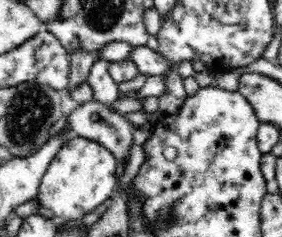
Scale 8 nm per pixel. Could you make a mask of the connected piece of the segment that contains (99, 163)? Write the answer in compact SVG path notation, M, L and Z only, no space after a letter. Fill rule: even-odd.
M72 136L51 160L36 199L53 211L56 220L81 220L101 203L107 203L117 185L117 158L96 141Z

